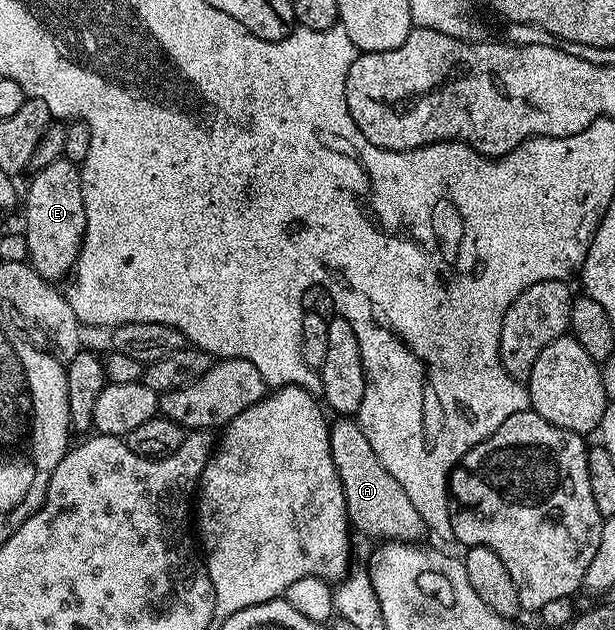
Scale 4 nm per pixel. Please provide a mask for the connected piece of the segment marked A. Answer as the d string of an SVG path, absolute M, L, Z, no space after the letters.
M335 419L330 422L330 427L329 447L333 463L337 467L337 475L341 479L350 528L356 534L364 533L367 537L376 537L376 542L379 543L422 542L423 536L428 536L429 533L426 523L421 515L417 515L417 507L413 507L413 502L409 495L405 495L401 483L397 483L397 479L393 479L389 471L385 471L373 447L369 447L369 439L365 439L365 431L358 420Z

